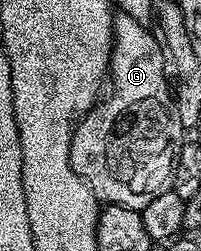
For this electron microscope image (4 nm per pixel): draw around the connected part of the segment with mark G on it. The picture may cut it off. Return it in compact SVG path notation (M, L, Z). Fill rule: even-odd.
M116 16L115 43L111 46L109 92L90 113L84 113L78 118L71 135L71 166L83 183L108 205L120 205L140 211L154 197L172 188L177 146L185 136L175 110L175 101L171 97L171 88L167 85L163 47L159 44L158 36L150 28L147 30L147 27L135 17Z

